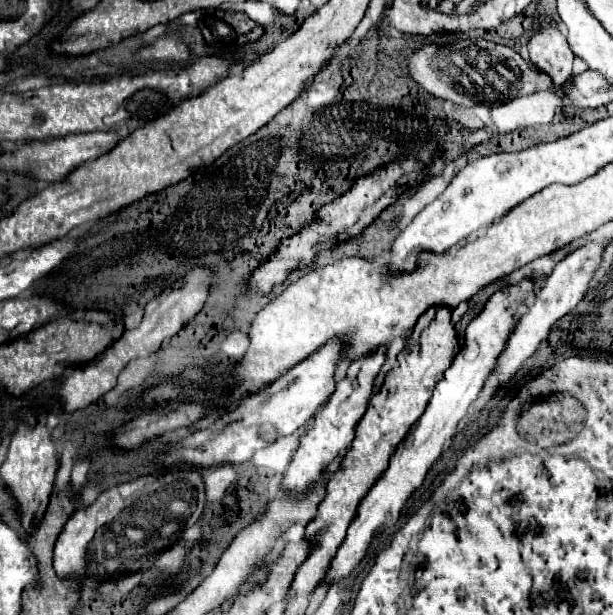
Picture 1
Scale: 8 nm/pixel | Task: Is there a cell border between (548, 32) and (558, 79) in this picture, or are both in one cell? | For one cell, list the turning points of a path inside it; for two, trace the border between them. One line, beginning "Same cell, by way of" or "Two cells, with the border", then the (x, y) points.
Same cell, by way of (557, 75)

